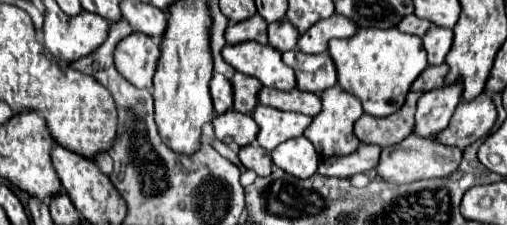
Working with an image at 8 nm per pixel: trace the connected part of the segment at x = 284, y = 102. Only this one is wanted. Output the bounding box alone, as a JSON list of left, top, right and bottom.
[258,87,320,117]

